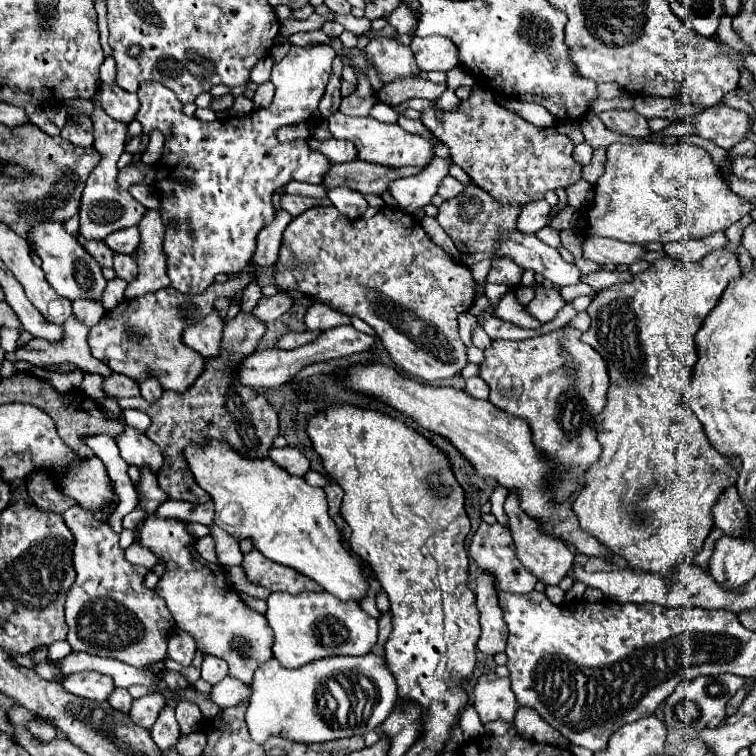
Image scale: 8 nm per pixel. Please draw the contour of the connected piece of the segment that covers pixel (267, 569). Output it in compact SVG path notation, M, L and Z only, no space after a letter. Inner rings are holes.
M258 550L244 554L242 568L246 572L246 578L252 584L260 584L260 586L268 588L270 592L300 594L306 590L322 590L320 584L316 584L308 576L302 576L300 572L296 572L288 566L280 566L272 560L266 560Z

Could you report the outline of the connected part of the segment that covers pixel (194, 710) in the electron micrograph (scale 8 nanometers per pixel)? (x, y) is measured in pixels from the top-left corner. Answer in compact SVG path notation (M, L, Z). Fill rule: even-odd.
M178 702L176 704L176 720L180 724L182 734L190 734L200 728L202 712L194 702Z

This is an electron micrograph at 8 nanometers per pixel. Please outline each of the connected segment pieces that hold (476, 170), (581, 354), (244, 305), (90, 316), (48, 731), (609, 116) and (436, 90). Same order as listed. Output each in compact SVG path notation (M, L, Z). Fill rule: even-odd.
M480 84L472 86L472 94L466 102L460 102L456 112L442 110L426 110L422 112L422 124L442 140L452 154L452 160L484 190L488 190L502 204L528 204L534 200L542 200L548 190L566 188L578 182L582 176L582 166L572 158L574 144L568 136L560 134L556 128L538 128L528 120L520 118L516 112L500 106L488 88Z
M560 328L530 340L494 340L490 348L484 350L484 362L480 364L480 378L490 386L490 402L510 416L528 422L532 432L532 444L550 462L552 470L548 474L548 490L554 502L570 502L574 494L582 488L582 476L600 458L600 444L596 440L594 418L604 410L608 394L608 370L600 354L592 346L580 340L580 330Z
M248 284L248 288L244 288L242 292L242 300L240 300L240 312L252 312L254 306L258 304L262 292L256 284Z
M74 300L72 302L72 308L74 308L74 316L86 324L86 326L94 326L100 322L102 314L104 314L104 308L100 302L94 302L94 300Z
M32 722L28 730L30 730L32 736L36 736L36 740L40 740L40 742L50 742L50 740L56 738L56 728L50 726L50 724L36 724L36 722Z
M608 110L608 112L598 114L598 118L602 120L602 124L606 128L620 132L620 134L626 134L626 136L644 138L650 134L648 120L634 110Z
M396 78L380 90L380 100L398 106L410 98L438 98L446 90L446 82L434 84L426 78Z

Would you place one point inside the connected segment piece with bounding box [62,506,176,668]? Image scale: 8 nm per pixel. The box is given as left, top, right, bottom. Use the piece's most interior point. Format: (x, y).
(109, 611)

